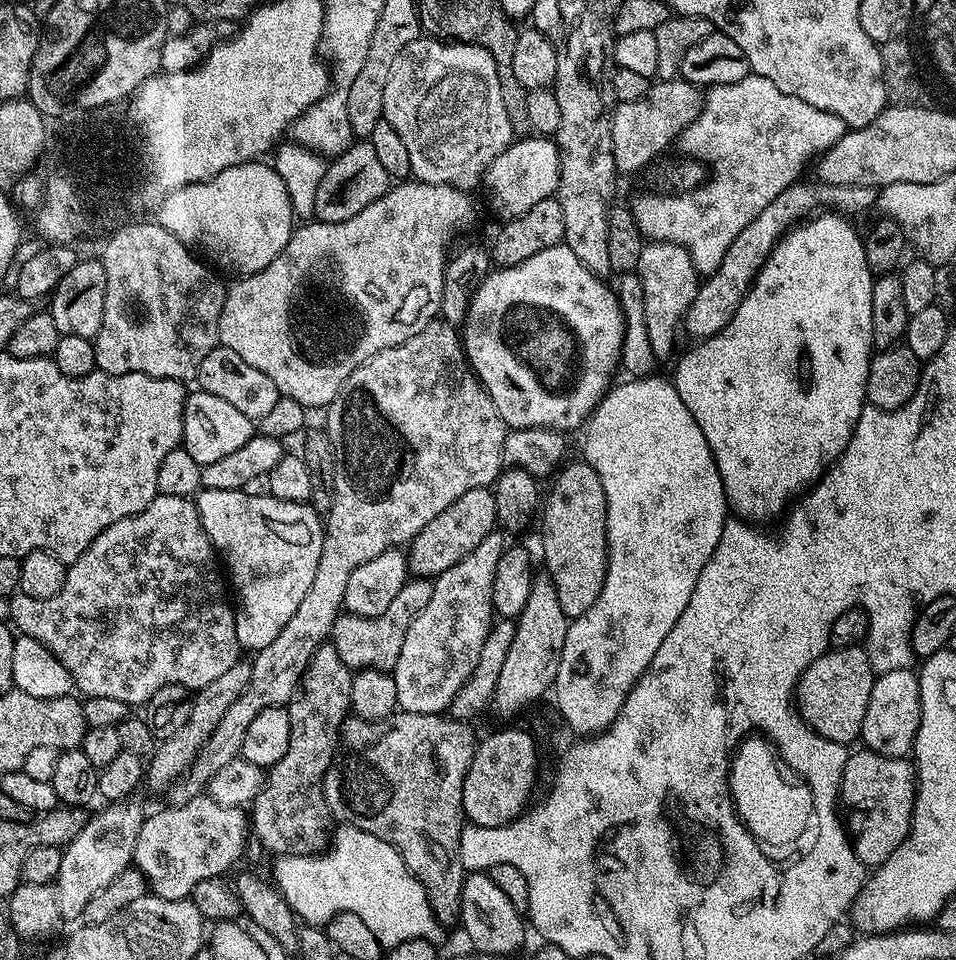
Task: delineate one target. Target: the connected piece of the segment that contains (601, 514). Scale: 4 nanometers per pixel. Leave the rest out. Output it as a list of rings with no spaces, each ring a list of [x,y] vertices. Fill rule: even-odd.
[[[577,462],[577,464],[565,463],[563,467],[559,469],[559,472],[555,475],[552,489],[547,489],[546,499],[542,504],[542,516],[544,512],[544,564],[546,567],[546,574],[554,582],[554,586],[558,590],[558,603],[562,606],[562,614],[566,614],[569,618],[575,618],[586,614],[586,610],[590,610],[590,606],[594,606],[595,600],[598,598],[598,594],[602,590],[604,585],[604,571],[608,565],[608,543],[606,542],[606,494],[602,494],[602,482],[598,478],[598,474],[594,474],[594,470],[590,465],[583,462]]]

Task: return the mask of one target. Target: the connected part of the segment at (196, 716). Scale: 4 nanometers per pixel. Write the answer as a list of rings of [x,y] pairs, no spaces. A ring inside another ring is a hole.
[[[242,658],[237,664],[230,666],[230,670],[224,671],[216,681],[210,682],[210,686],[199,689],[193,695],[190,718],[186,718],[186,722],[179,730],[174,730],[174,734],[159,741],[156,751],[147,761],[147,787],[150,786],[154,791],[163,793],[178,777],[184,775],[185,770],[194,762],[198,750],[202,750],[206,738],[210,738],[210,734],[214,734],[214,726],[218,726],[222,714],[226,714],[226,710],[230,710],[230,706],[234,706],[234,702],[240,697],[242,690],[246,690],[246,682],[250,682],[251,669],[251,663]]]

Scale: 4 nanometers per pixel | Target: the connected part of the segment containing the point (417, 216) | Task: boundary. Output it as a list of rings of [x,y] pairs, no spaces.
[[[409,178],[403,182],[393,183],[388,192],[382,194],[382,198],[370,202],[370,206],[366,206],[366,210],[354,214],[354,218],[346,218],[346,222],[301,223],[293,231],[290,242],[286,242],[282,254],[278,254],[278,258],[274,258],[274,262],[270,262],[270,266],[266,266],[266,270],[258,270],[249,276],[239,277],[235,281],[236,285],[233,288],[231,285],[225,291],[222,318],[218,322],[219,343],[225,348],[234,350],[234,354],[239,354],[245,362],[250,362],[250,366],[262,370],[262,374],[266,374],[266,378],[270,378],[270,382],[274,382],[274,386],[278,386],[280,395],[294,398],[294,402],[298,402],[305,410],[327,409],[334,397],[339,394],[345,378],[359,364],[374,358],[374,354],[378,354],[382,350],[406,342],[406,338],[414,338],[414,334],[418,334],[418,330],[422,330],[430,321],[440,316],[442,278],[450,249],[453,247],[452,235],[472,224],[472,200],[468,196],[471,195],[463,188],[451,188],[445,184],[423,184],[421,180]]]

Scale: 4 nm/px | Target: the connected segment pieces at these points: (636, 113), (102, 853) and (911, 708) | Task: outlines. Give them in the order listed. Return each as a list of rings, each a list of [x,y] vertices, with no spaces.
[[[679,78],[660,80],[649,87],[648,92],[634,102],[620,102],[615,105],[612,113],[612,145],[614,146],[614,162],[617,173],[640,172],[655,156],[667,150],[668,144],[677,141],[680,131],[684,129],[700,112],[702,92],[697,85]]]
[[[136,798],[112,802],[104,807],[108,808],[102,809],[97,816],[89,815],[84,829],[62,851],[62,866],[58,870],[54,887],[58,910],[65,921],[79,921],[90,903],[90,898],[106,890],[106,886],[110,886],[110,882],[114,882],[114,878],[118,878],[118,874],[122,874],[122,870],[132,864],[138,830],[142,830],[144,825],[146,809]]]
[[[912,668],[881,672],[873,679],[870,702],[866,702],[866,718],[862,718],[859,739],[869,752],[883,756],[907,757],[916,741],[922,702],[920,701],[920,678]]]

